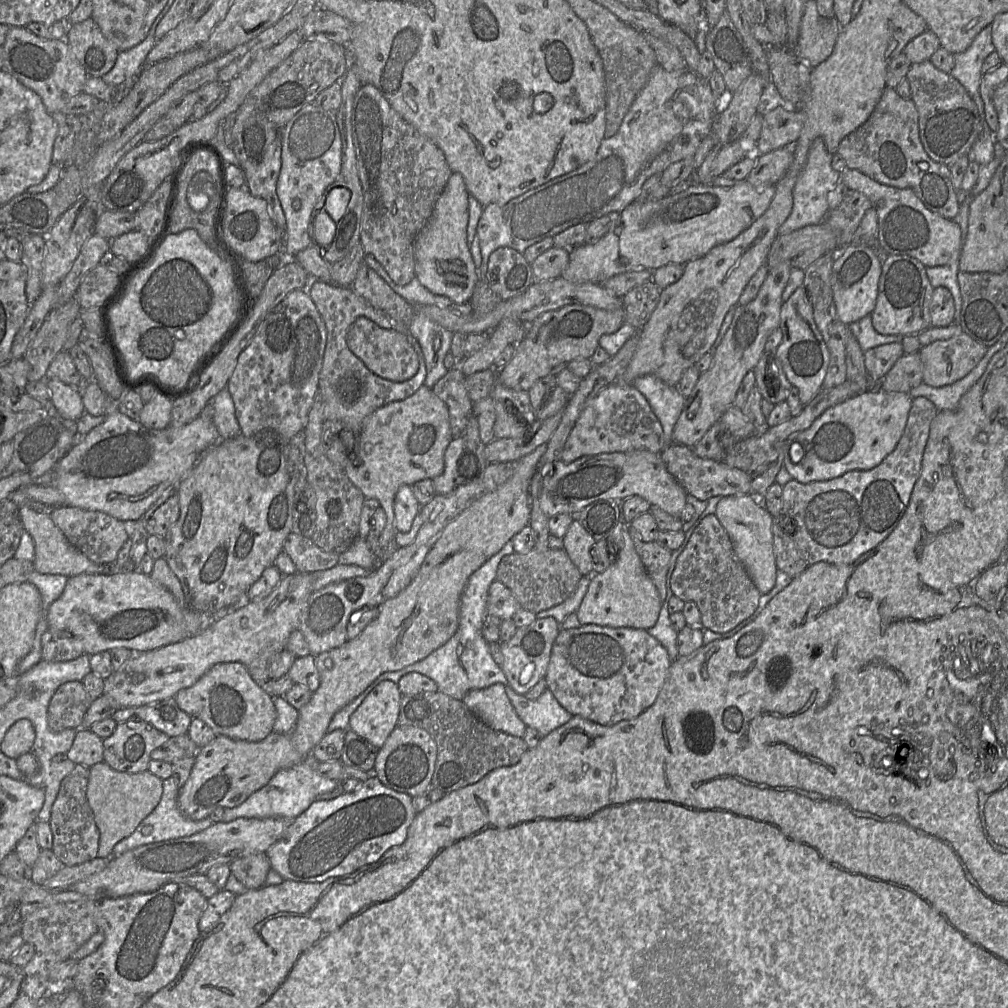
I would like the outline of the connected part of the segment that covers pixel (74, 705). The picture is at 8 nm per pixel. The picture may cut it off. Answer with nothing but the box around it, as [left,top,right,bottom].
[48,681,91,732]

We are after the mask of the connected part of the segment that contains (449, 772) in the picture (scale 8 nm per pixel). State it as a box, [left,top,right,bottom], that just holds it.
[398,691,527,793]

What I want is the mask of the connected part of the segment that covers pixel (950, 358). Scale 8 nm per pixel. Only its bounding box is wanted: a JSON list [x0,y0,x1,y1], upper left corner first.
[918,331,987,387]

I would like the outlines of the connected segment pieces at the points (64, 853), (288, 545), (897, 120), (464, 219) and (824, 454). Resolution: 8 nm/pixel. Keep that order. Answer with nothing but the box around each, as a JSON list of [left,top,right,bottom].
[[50,764,99,866],[283,532,340,573],[837,88,960,220],[414,172,479,304],[783,389,912,483]]

